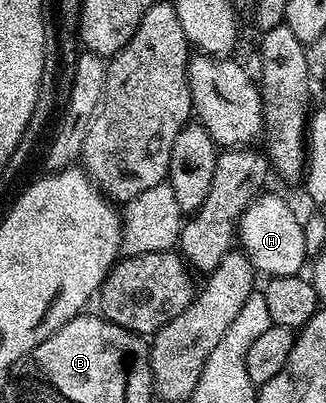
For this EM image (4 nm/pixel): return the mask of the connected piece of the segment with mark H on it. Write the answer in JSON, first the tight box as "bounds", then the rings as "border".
{"bounds":[237,194,309,277],"border":[[[260,194],[256,196],[254,202],[241,214],[237,225],[238,247],[247,253],[247,257],[251,259],[251,267],[255,269],[256,273],[263,275],[264,272],[264,277],[298,276],[304,271],[309,260],[303,234],[303,220],[300,217],[295,217],[294,210],[281,197],[267,195]]]}

